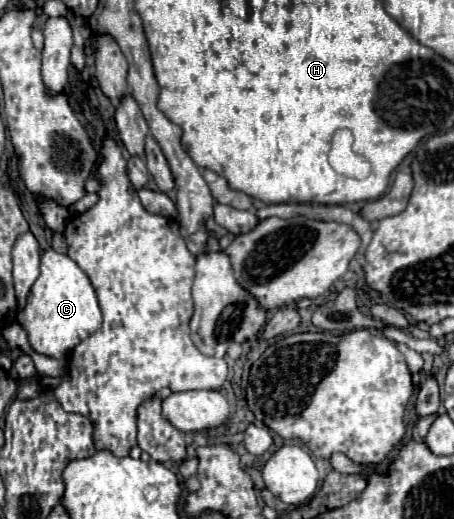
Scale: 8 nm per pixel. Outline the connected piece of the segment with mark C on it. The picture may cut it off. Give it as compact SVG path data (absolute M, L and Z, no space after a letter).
M52 248L42 254L40 276L30 288L26 306L18 312L18 324L26 330L32 350L50 358L66 358L74 346L100 328L102 312L96 292L74 260Z

